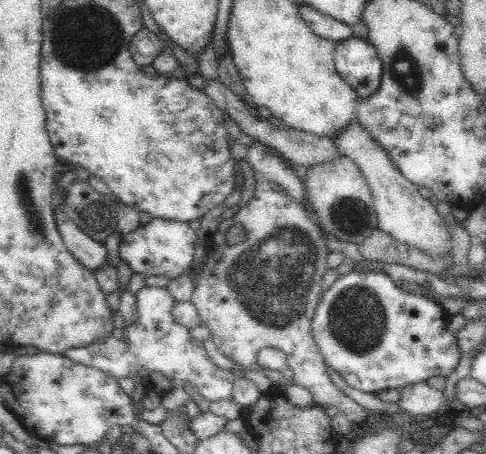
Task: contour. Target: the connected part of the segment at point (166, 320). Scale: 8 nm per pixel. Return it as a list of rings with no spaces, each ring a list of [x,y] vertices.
[[[145,285],[134,296],[138,313],[136,322],[126,323],[123,330],[117,334],[123,338],[125,344],[105,344],[101,340],[71,348],[63,355],[75,363],[110,373],[116,379],[132,378],[139,394],[149,391],[145,382],[153,373],[160,373],[170,383],[169,390],[185,390],[189,385],[209,402],[233,400],[232,390],[237,380],[233,369],[223,369],[215,365],[208,357],[203,342],[193,340],[190,330],[175,321],[173,310],[176,301],[167,288]]]

